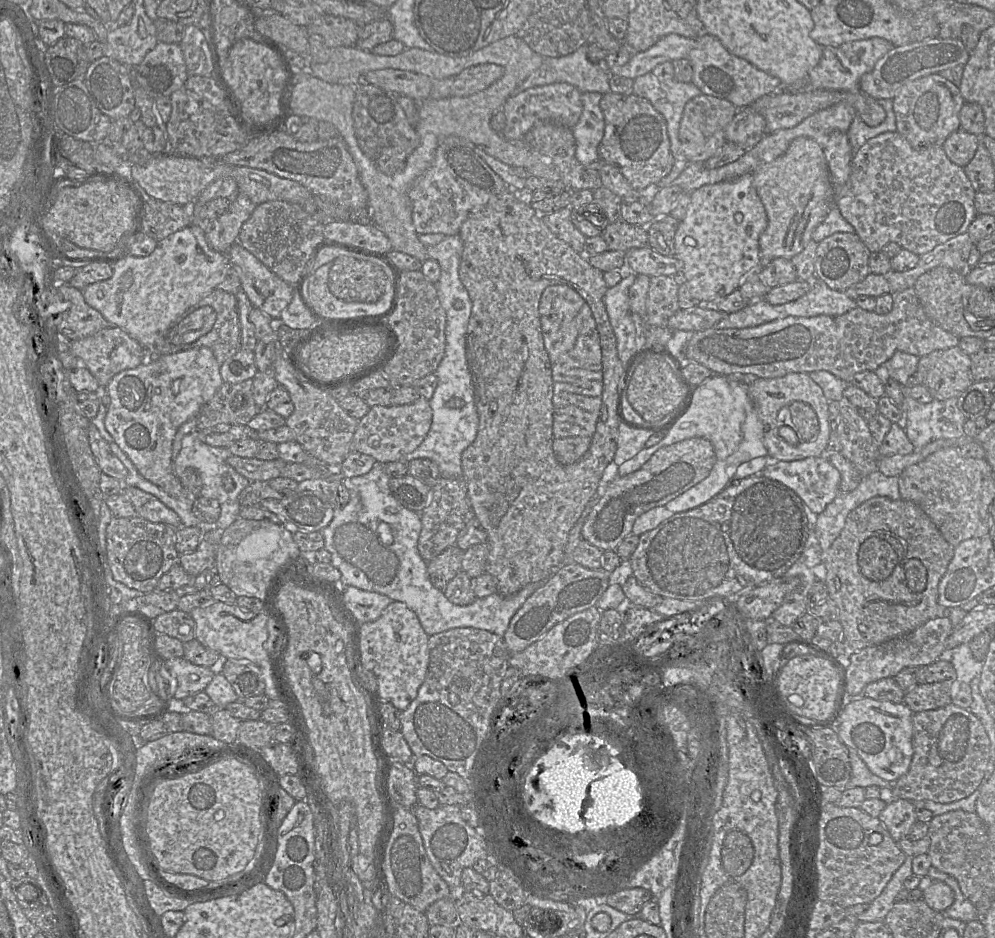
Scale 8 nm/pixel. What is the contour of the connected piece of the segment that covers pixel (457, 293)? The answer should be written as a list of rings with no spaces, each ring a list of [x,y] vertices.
[[[459,235],[446,236],[440,243],[426,247],[427,256],[440,265],[440,278],[436,284],[438,297],[446,315],[445,352],[434,372],[436,389],[429,400],[432,409],[432,423],[423,442],[399,461],[418,458],[430,459],[436,463],[440,477],[462,478],[462,453],[474,441],[479,418],[474,402],[472,379],[465,357],[465,340],[472,304],[468,292],[459,276],[459,265],[463,242]]]

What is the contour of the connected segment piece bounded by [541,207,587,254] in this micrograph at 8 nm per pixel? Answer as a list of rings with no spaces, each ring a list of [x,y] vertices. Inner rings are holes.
[[[564,207],[548,214],[541,214],[544,223],[562,241],[577,253],[585,254],[585,237],[572,222],[572,208]]]

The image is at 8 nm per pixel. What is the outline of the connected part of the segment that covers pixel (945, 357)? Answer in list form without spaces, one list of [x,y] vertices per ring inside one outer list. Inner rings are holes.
[[[958,346],[920,357],[917,374],[921,385],[937,400],[958,397],[973,382],[971,358]]]

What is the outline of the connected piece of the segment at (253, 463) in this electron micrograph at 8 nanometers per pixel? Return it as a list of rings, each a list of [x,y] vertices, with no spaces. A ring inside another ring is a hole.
[[[231,455],[227,463],[250,482],[269,481],[280,476],[287,463],[281,459],[266,461],[257,458],[243,458]]]

